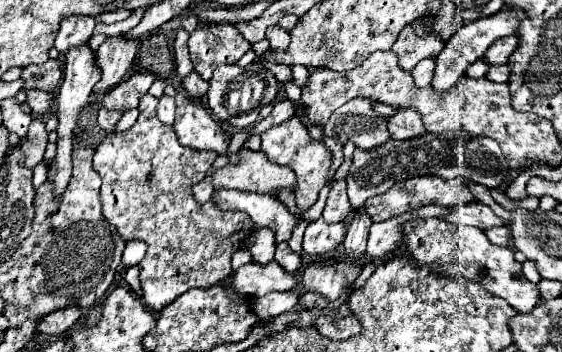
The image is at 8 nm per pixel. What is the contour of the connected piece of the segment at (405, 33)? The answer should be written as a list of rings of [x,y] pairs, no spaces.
[[[408,24],[402,28],[398,40],[392,46],[392,52],[396,52],[400,68],[410,72],[420,60],[436,58],[436,54],[440,54],[442,48],[444,48],[444,42],[436,32],[426,30],[424,36],[418,36],[414,26]]]

